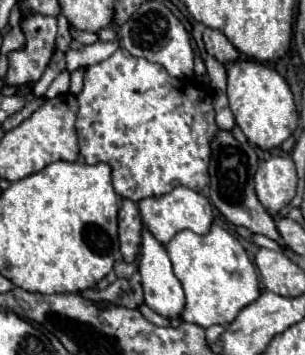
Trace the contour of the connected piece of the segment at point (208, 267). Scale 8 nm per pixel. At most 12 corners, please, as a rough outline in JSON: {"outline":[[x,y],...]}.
{"outline":[[215,223],[165,245],[183,321],[229,325],[261,295],[243,245]]}

